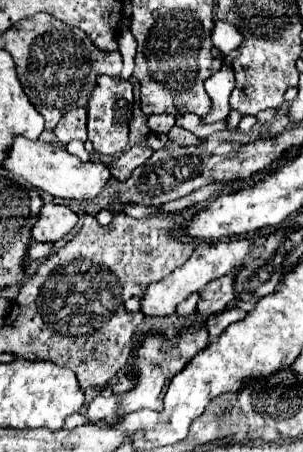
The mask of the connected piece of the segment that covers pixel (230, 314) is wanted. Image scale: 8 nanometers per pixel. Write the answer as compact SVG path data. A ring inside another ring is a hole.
M239 308L225 310L225 312L217 314L217 316L211 316L211 318L205 322L205 328L207 328L207 332L209 332L209 342L217 340L219 334L221 334L231 322L235 322L235 320L239 320L239 318L243 318L243 316L245 316L245 312L239 310Z

